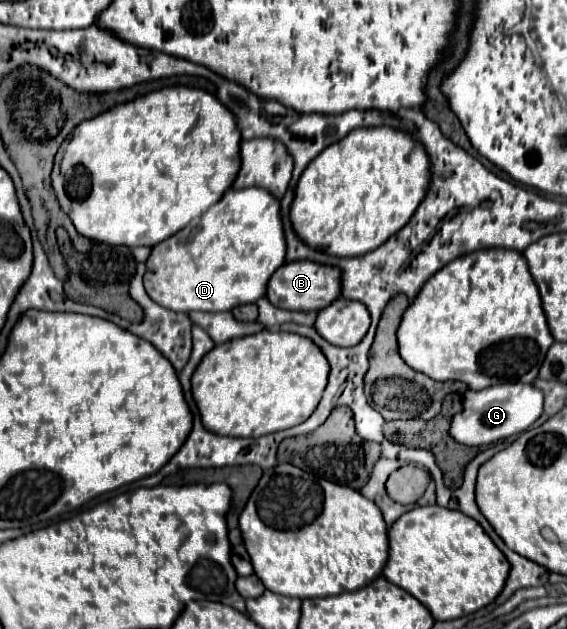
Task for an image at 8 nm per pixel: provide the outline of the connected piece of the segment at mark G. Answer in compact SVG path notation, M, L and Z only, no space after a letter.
M522 383L492 385L482 391L464 393L464 409L456 413L450 423L450 437L462 445L488 445L498 439L526 431L542 415L542 391Z

